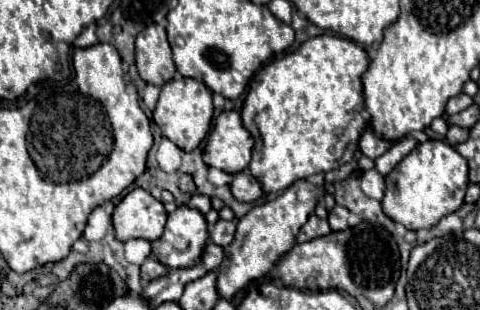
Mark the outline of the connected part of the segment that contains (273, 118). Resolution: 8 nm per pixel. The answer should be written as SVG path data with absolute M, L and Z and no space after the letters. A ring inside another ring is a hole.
M319 35L307 39L295 53L285 53L269 61L253 77L241 109L241 121L255 139L249 171L255 179L267 179L267 193L283 191L297 179L311 177L315 173L327 173L353 159L359 145L359 135L367 125L363 117L365 101L361 85L361 75L367 71L367 67L369 57L363 47L351 39ZM337 129L345 131L343 137L335 137Z

